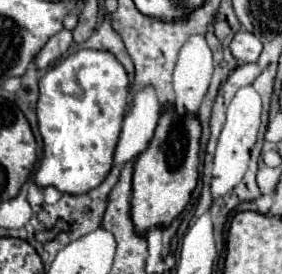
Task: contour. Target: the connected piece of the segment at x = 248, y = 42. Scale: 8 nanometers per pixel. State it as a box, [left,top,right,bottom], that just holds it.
[229,31,261,63]

